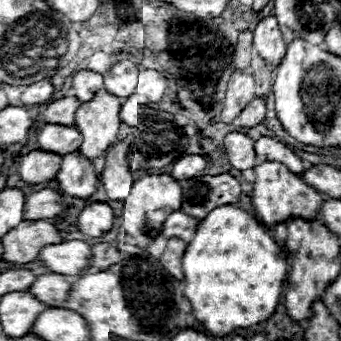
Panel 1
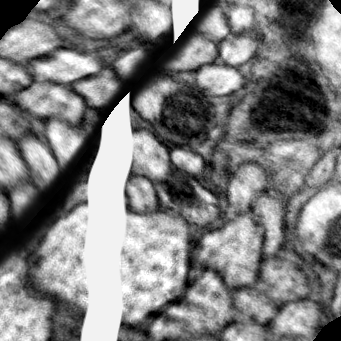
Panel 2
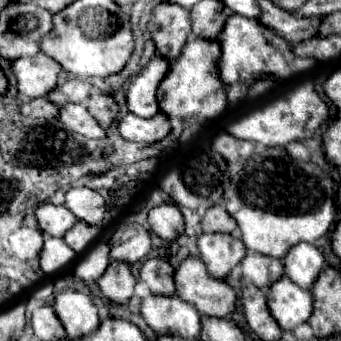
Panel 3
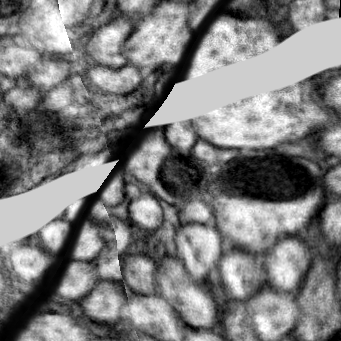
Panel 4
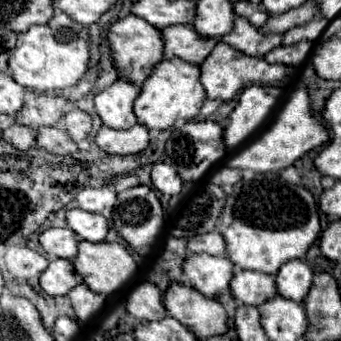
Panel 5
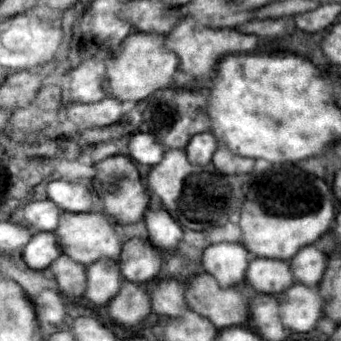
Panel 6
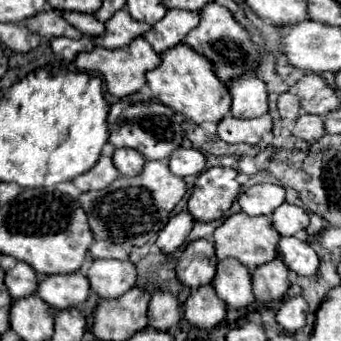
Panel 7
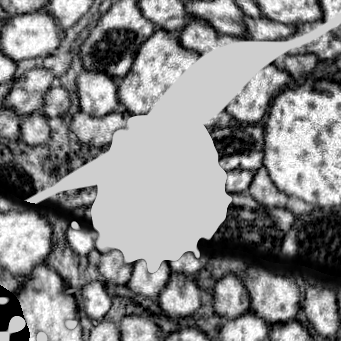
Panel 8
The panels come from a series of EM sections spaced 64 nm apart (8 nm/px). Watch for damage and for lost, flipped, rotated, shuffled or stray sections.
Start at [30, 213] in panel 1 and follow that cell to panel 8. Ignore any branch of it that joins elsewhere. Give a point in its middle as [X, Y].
[232, 300]

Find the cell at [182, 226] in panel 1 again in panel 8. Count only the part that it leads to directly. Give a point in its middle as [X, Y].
[237, 180]

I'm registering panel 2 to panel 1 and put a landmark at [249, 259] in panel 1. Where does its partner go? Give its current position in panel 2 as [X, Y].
[158, 267]

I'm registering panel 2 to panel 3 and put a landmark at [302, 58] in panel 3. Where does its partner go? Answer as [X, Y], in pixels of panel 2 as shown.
[167, 334]

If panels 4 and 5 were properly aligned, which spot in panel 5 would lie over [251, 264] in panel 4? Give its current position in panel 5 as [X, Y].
[257, 281]

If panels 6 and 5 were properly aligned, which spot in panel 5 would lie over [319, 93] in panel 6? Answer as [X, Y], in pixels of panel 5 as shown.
[306, 104]

